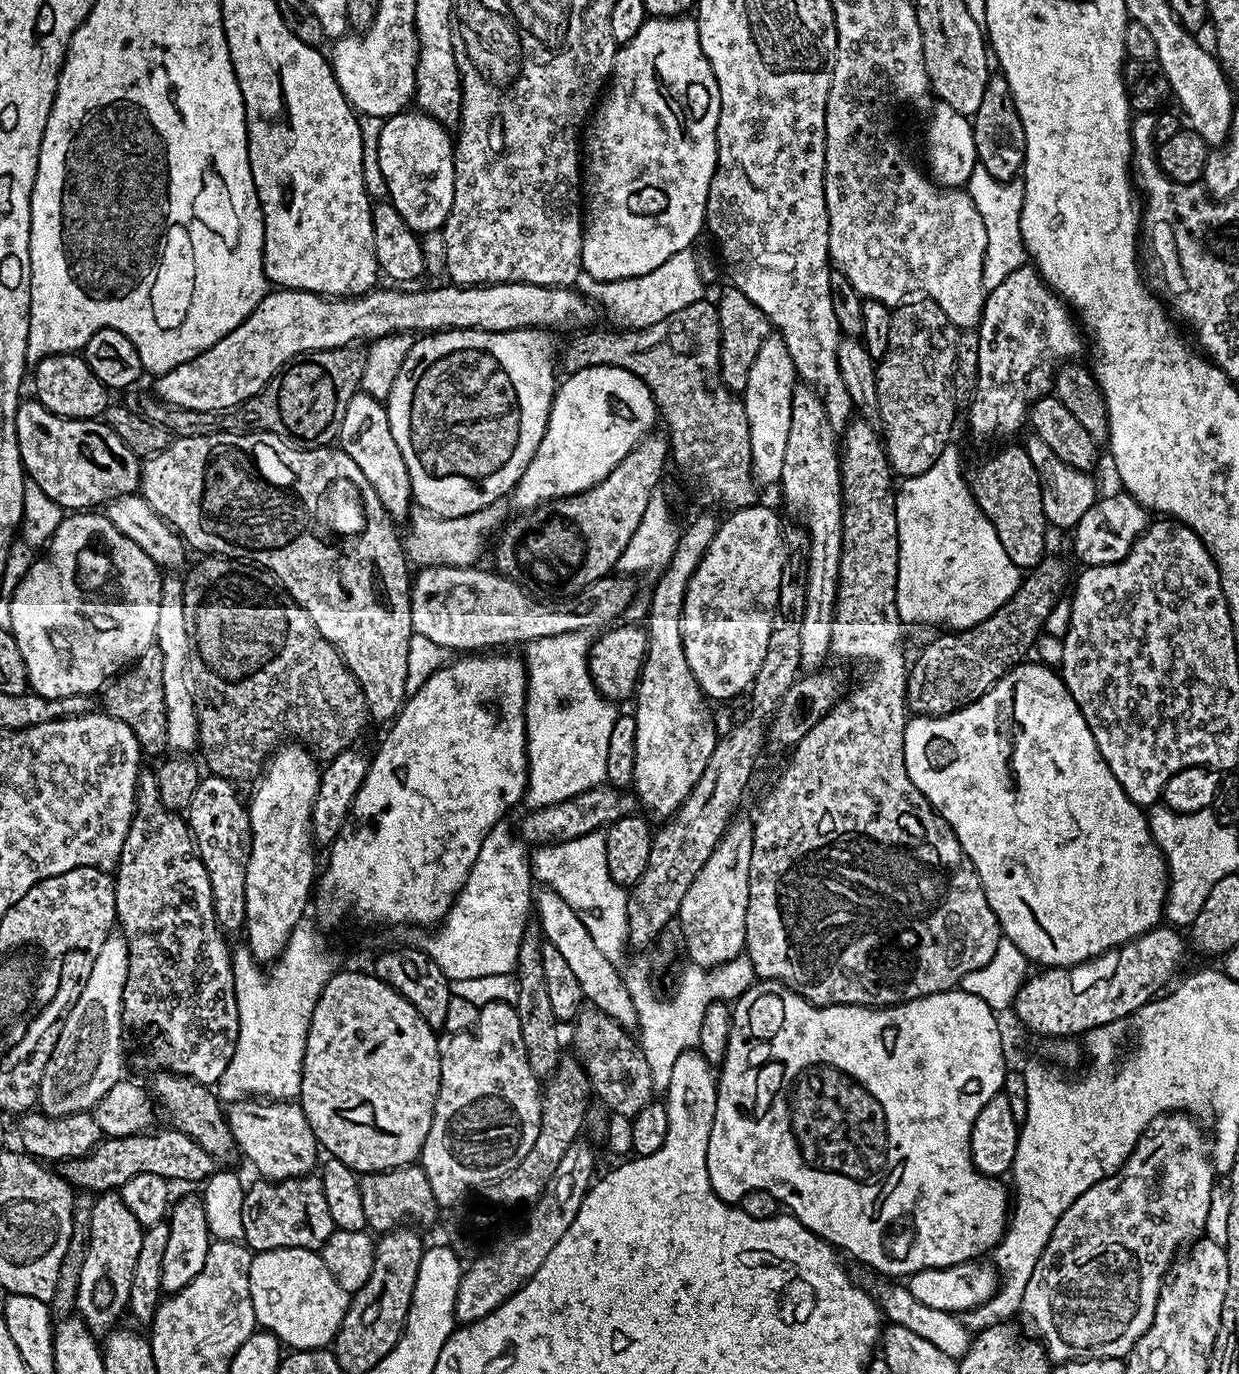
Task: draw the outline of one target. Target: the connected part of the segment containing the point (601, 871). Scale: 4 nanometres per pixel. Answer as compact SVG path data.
M603 831L591 832L588 836L574 838L565 844L545 844L535 849L530 863L535 879L540 880L541 885L547 886L558 893L574 910L574 913L581 919L582 925L594 938L594 943L606 958L620 962L624 956L624 948L629 947L628 943L628 892L620 888L610 878L610 870L606 870L606 838Z

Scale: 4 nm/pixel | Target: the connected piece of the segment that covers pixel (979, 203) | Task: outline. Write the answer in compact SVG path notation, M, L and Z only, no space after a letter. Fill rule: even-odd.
M977 166L970 174L966 191L978 214L982 214L982 226L986 226L986 258L982 278L985 289L998 287L1014 270L1025 267L1026 253L1024 239L1020 233L1022 218L1022 202L1024 201L1024 186L1019 179L998 180L990 178L986 170Z

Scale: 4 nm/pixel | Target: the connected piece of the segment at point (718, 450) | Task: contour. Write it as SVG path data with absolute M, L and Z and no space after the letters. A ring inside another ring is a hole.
M705 298L698 302L690 302L690 306L686 306L683 310L678 310L674 314L670 314L670 318L662 318L662 322L654 322L654 326L649 328L637 328L635 330L612 330L616 332L588 332L585 336L576 336L564 348L564 353L559 353L558 364L565 369L565 373L571 374L578 370L586 370L594 366L610 366L611 368L625 368L630 370L630 374L634 374L639 378L645 386L650 390L650 394L654 398L659 415L662 417L662 424L665 424L666 435L668 437L668 447L670 449L670 460L674 465L676 463L676 472L680 475L680 480L684 483L684 488L697 500L700 504L725 504L728 510L737 508L751 508L757 503L757 489L754 487L754 477L752 475L752 455L750 454L750 426L746 422L746 414L744 413L743 399L737 393L724 385L724 380L720 376L720 323L718 322L718 314L716 313L715 303L711 299Z

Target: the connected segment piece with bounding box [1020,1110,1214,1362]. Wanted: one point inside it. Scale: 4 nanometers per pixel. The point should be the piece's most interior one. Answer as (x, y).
(1093, 1293)

